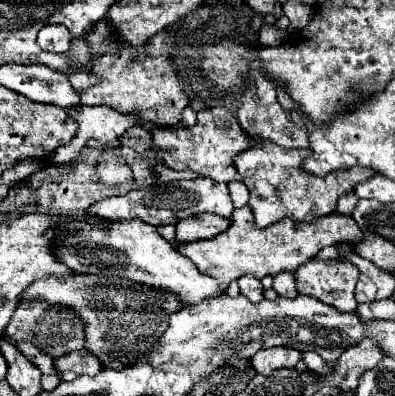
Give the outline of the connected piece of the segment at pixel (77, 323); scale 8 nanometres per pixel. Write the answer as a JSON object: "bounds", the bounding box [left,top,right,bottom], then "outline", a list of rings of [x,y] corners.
{"bounds":[4,301,84,357],"outline":[[[26,301],[18,305],[4,333],[6,337],[12,337],[14,341],[28,341],[36,345],[50,357],[60,357],[70,351],[84,349],[84,323],[80,317],[74,317],[74,315],[76,313],[72,309],[64,309],[60,305],[46,305],[42,301],[32,301],[32,303]]]}

